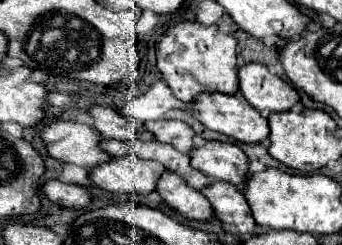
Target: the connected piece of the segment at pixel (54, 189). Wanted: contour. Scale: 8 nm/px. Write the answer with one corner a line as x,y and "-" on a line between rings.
55,179
43,183
43,193
51,203
55,203
59,207
85,207
91,199
91,195
85,187
61,183

